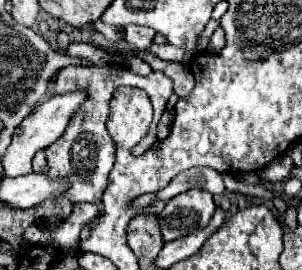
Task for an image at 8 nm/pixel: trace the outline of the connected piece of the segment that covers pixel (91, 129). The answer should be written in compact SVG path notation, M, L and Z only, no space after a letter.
M108 63L108 65L92 65L92 67L64 67L58 73L56 85L52 87L52 95L62 95L70 91L84 91L86 101L80 105L80 109L72 115L72 121L68 123L64 135L54 141L50 147L46 147L46 161L48 161L48 177L68 177L70 189L64 193L72 203L98 203L104 195L106 183L108 183L108 173L114 165L114 155L116 155L116 145L112 137L108 137L106 121L108 121L108 103L112 99L112 93L122 87L122 85L134 85L140 87L148 93L152 107L154 107L154 119L150 123L150 131L146 137L136 143L134 155L142 155L146 149L150 149L156 143L156 125L160 121L160 115L164 111L164 105L168 97L172 95L172 81L160 73L152 71L148 77L138 77L134 75L126 65L120 63Z

